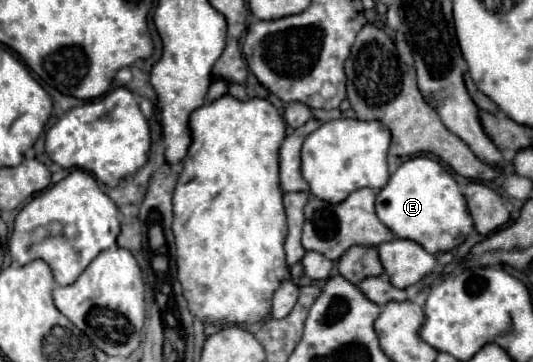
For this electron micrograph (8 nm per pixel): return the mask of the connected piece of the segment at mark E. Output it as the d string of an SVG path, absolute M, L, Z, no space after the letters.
M429 157L405 161L379 191L375 205L379 219L399 239L415 241L433 255L453 251L473 229L473 219L467 211L467 203L457 181L439 165L439 161Z

